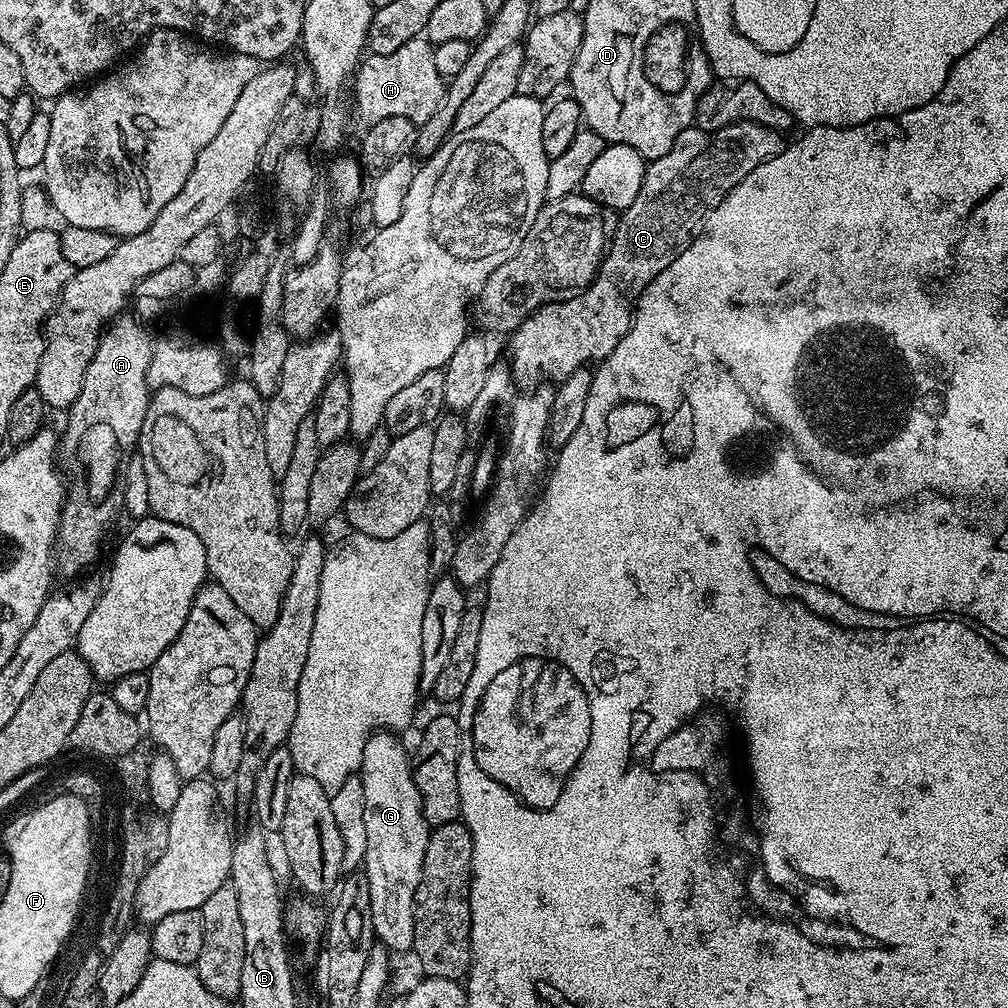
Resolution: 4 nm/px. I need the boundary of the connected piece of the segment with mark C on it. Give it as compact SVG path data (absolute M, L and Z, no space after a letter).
M743 120L713 132L704 132L695 126L682 130L674 146L670 146L670 150L662 154L662 158L651 161L645 167L642 190L638 190L638 198L634 198L634 202L630 202L630 206L619 213L620 220L618 216L608 250L591 286L574 298L543 304L511 333L510 367L513 381L521 389L536 390L547 385L544 384L547 380L565 380L567 376L574 374L574 370L605 360L614 346L618 346L626 330L630 330L636 301L646 290L646 286L650 286L650 282L654 282L654 278L658 278L658 274L662 274L662 270L666 270L666 266L670 266L670 262L674 262L674 258L678 258L678 254L682 254L682 250L690 246L708 213L723 202L726 193L734 190L734 186L738 186L738 182L742 182L742 178L746 178L746 174L750 174L754 166L782 154L784 147L785 133L755 124L752 120Z

